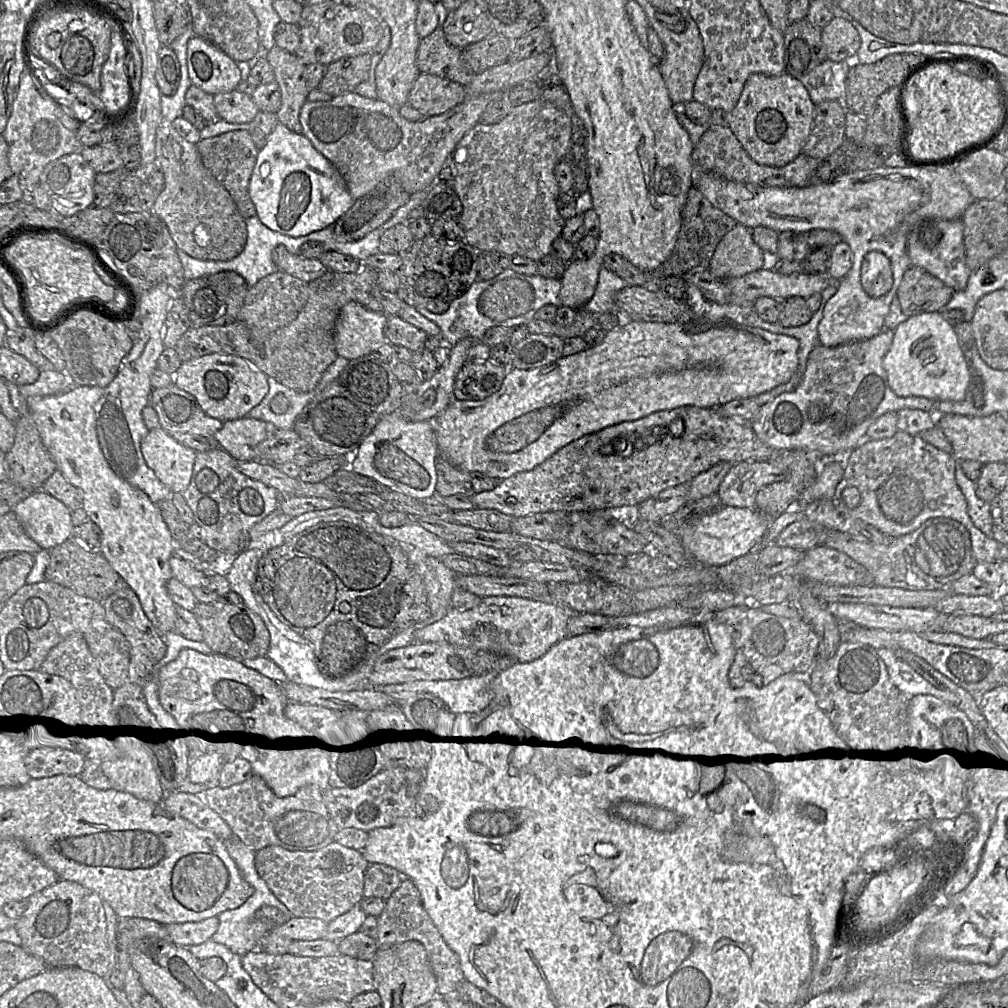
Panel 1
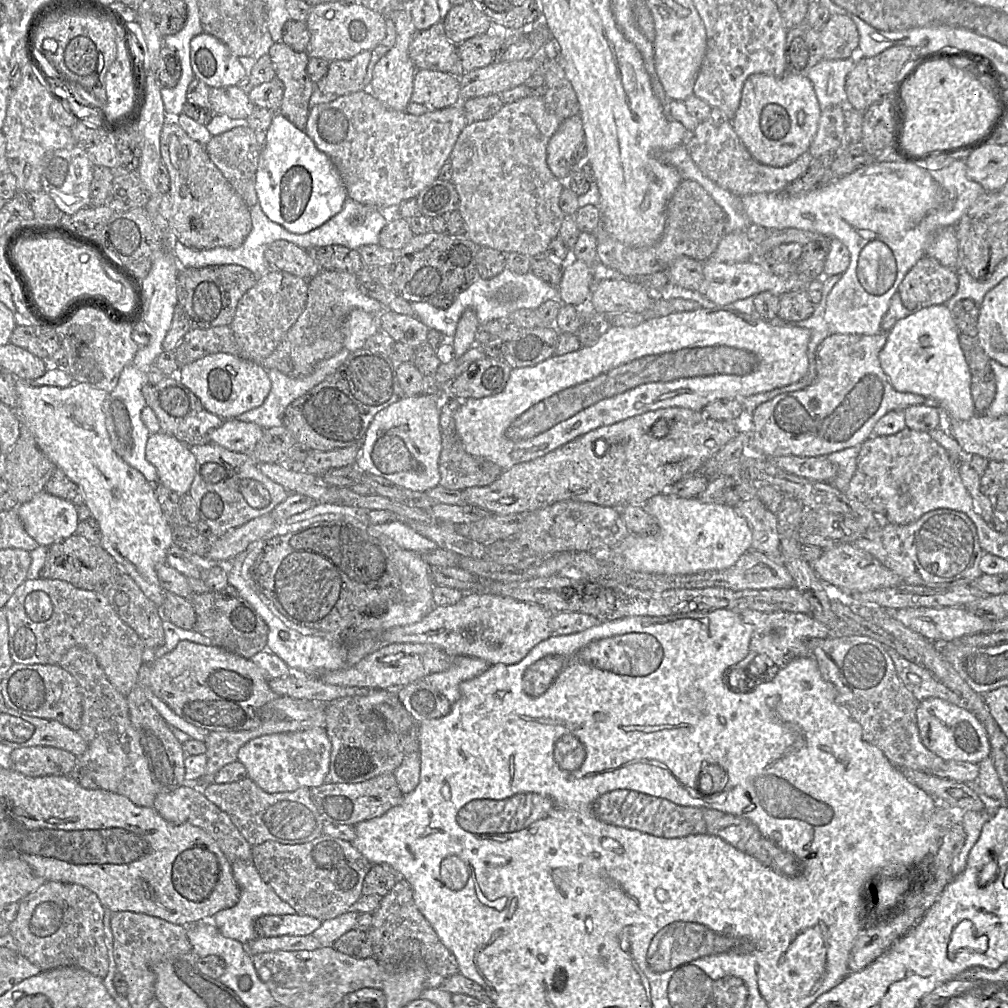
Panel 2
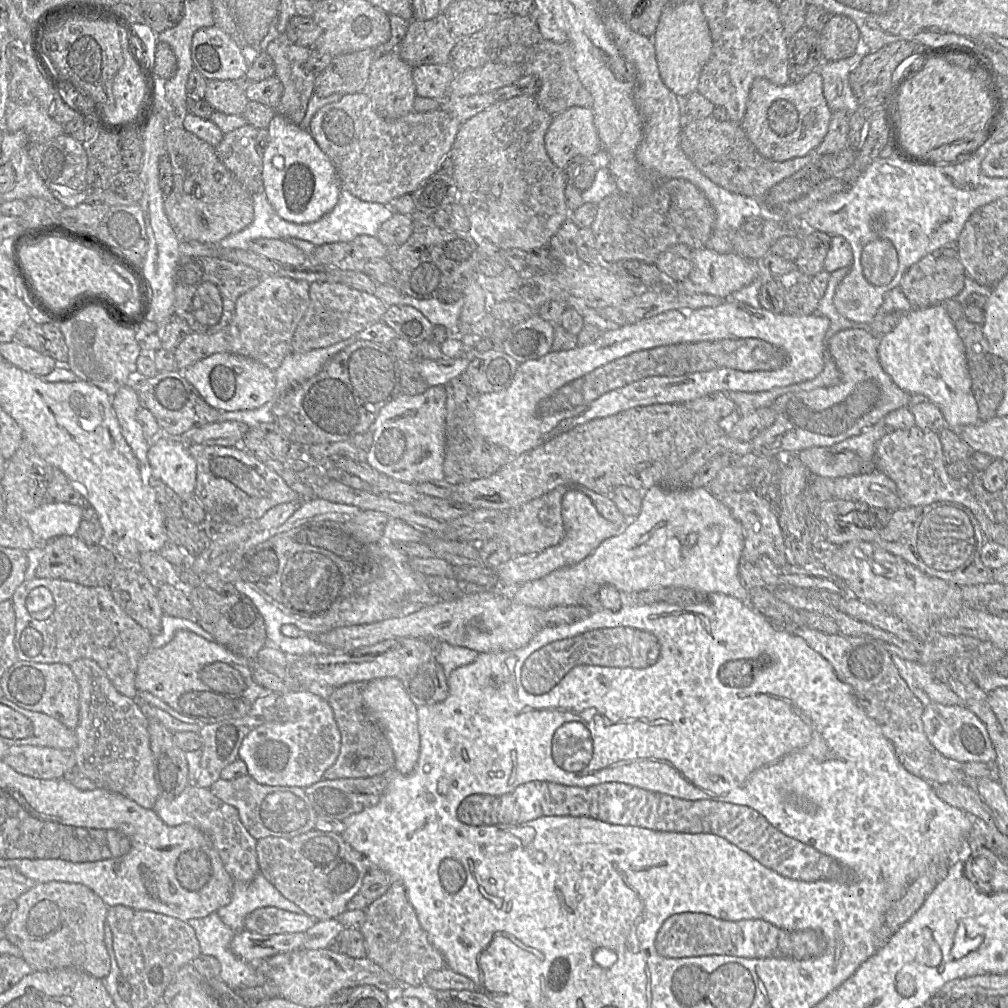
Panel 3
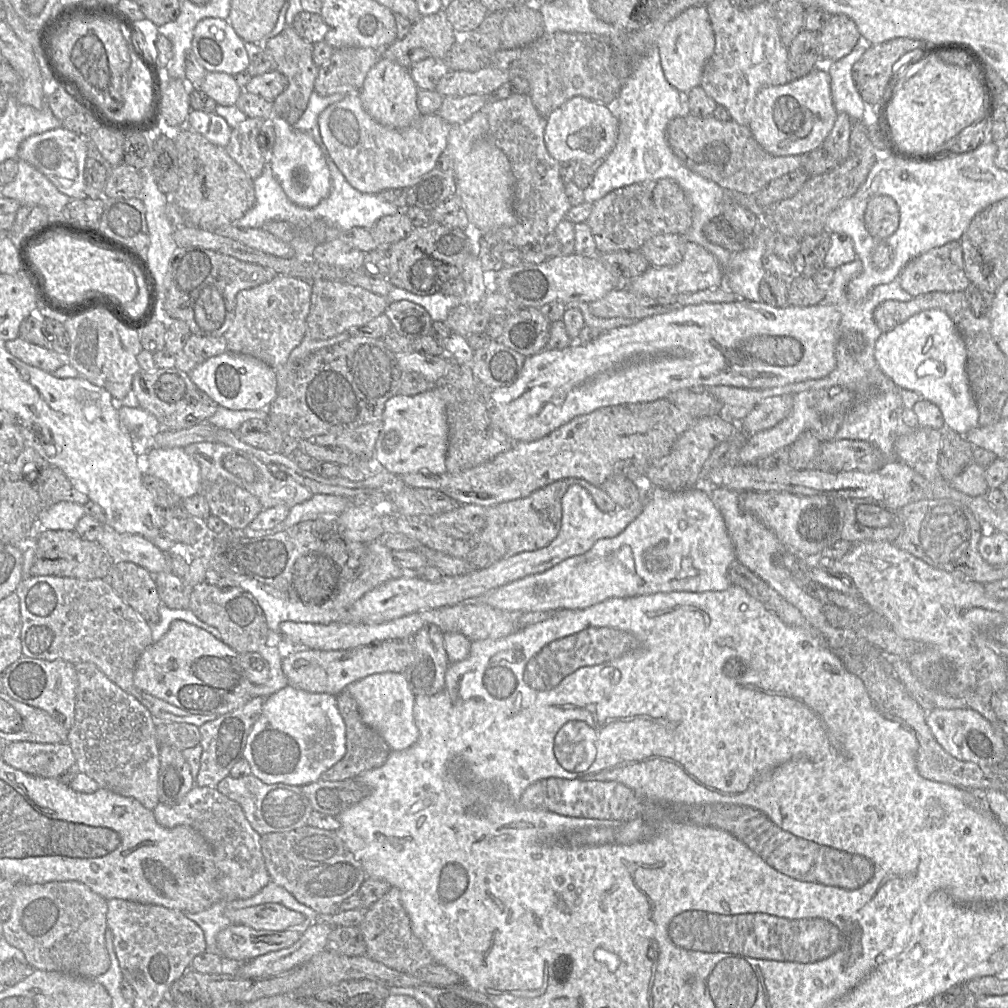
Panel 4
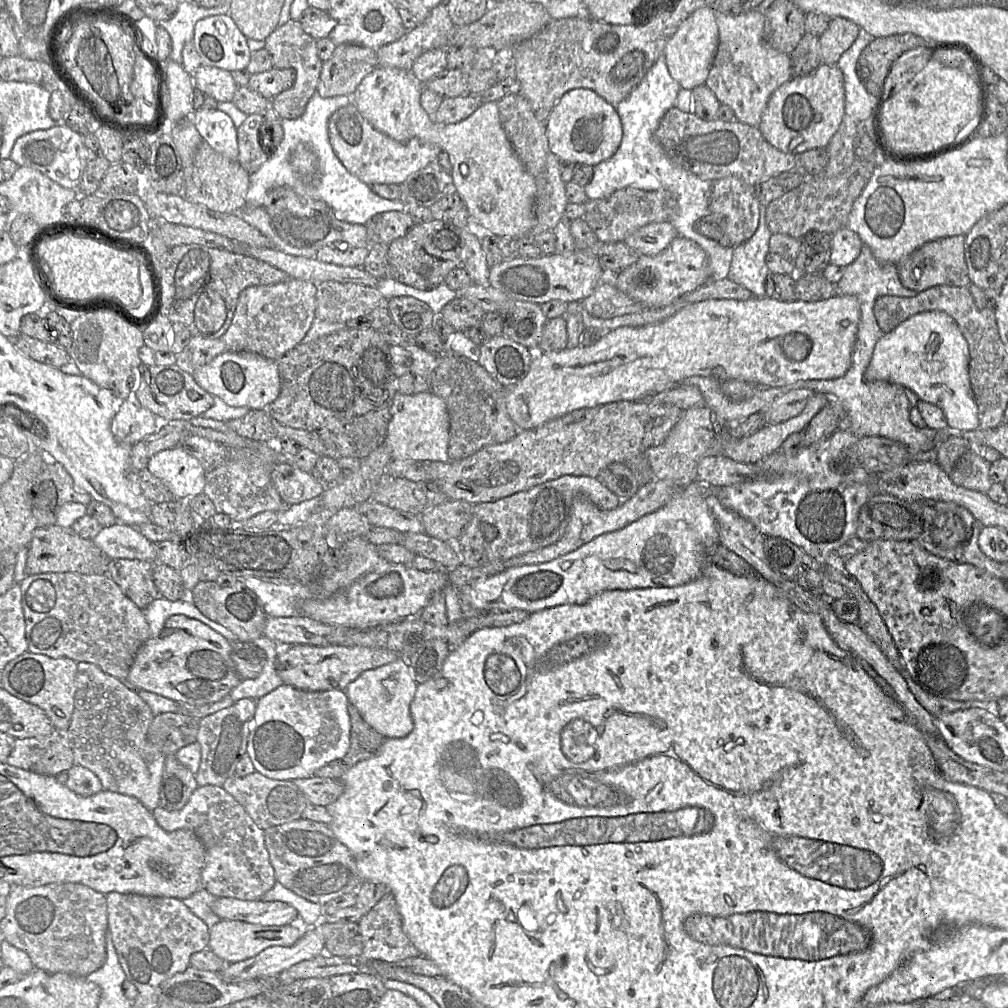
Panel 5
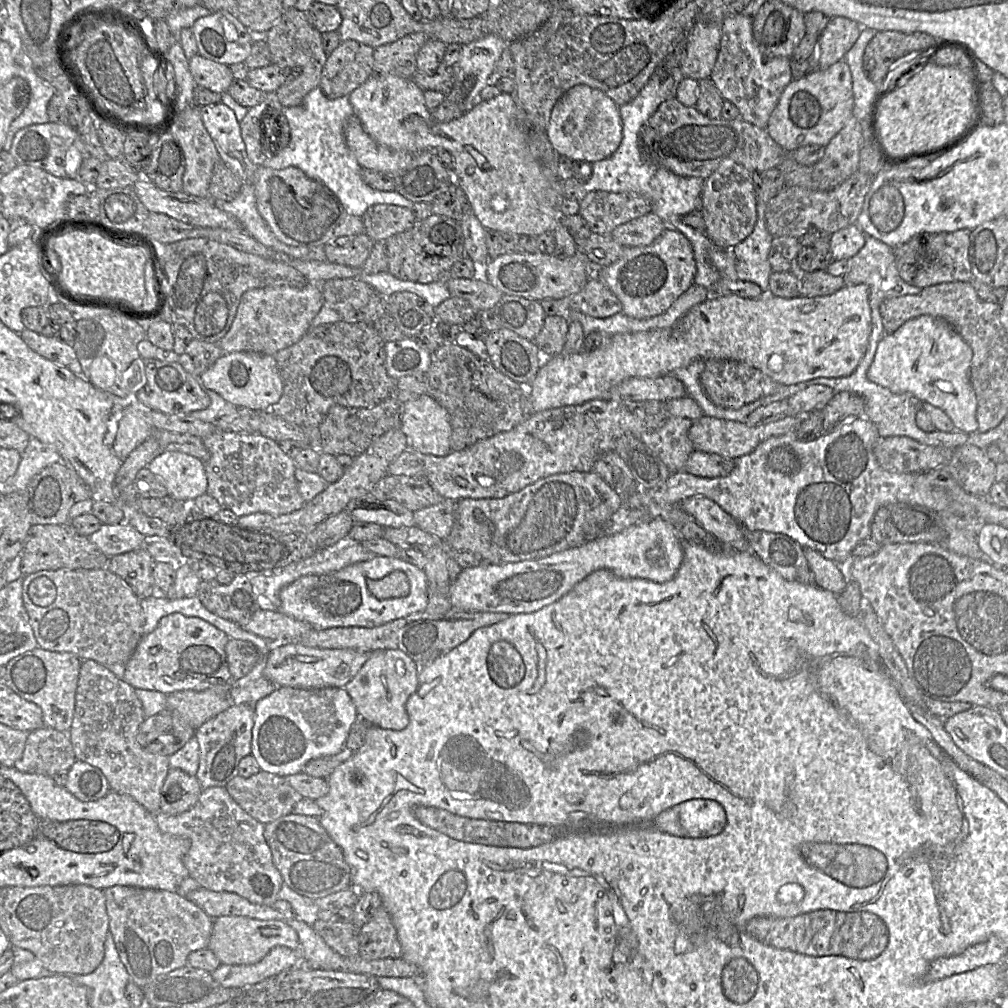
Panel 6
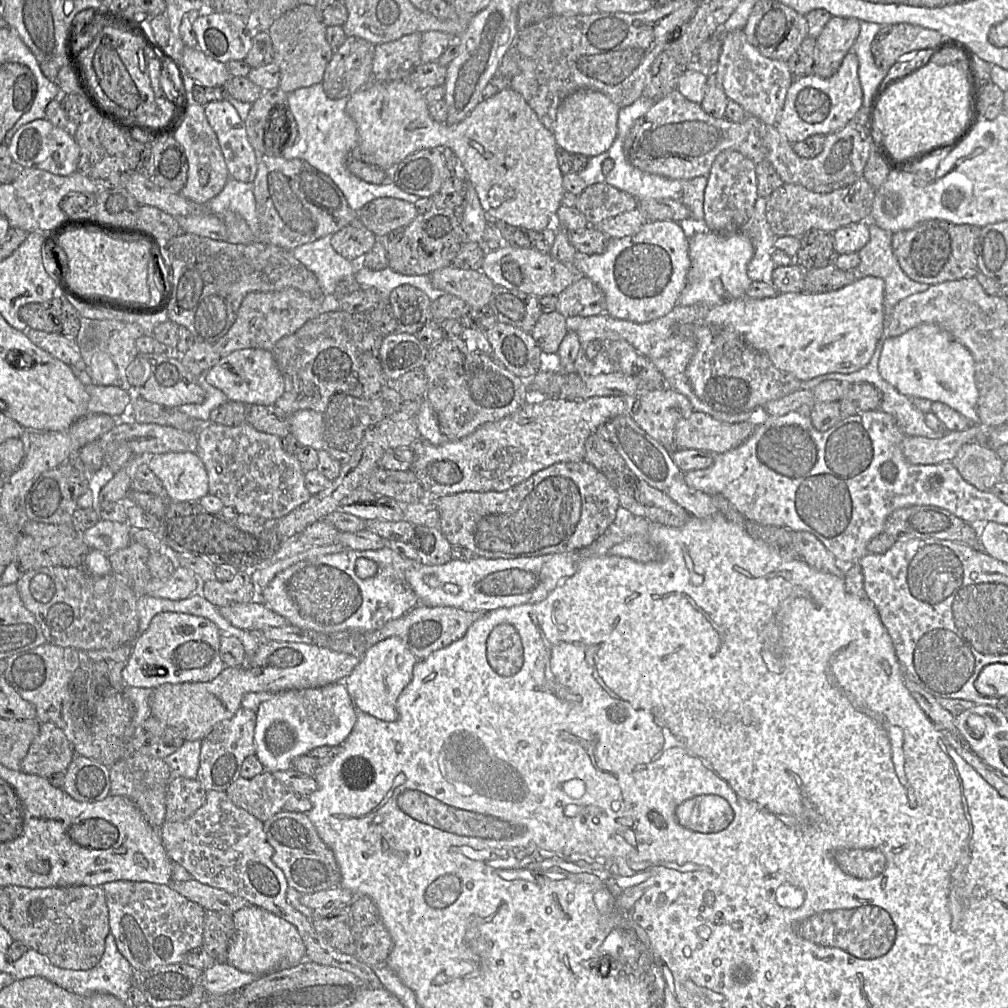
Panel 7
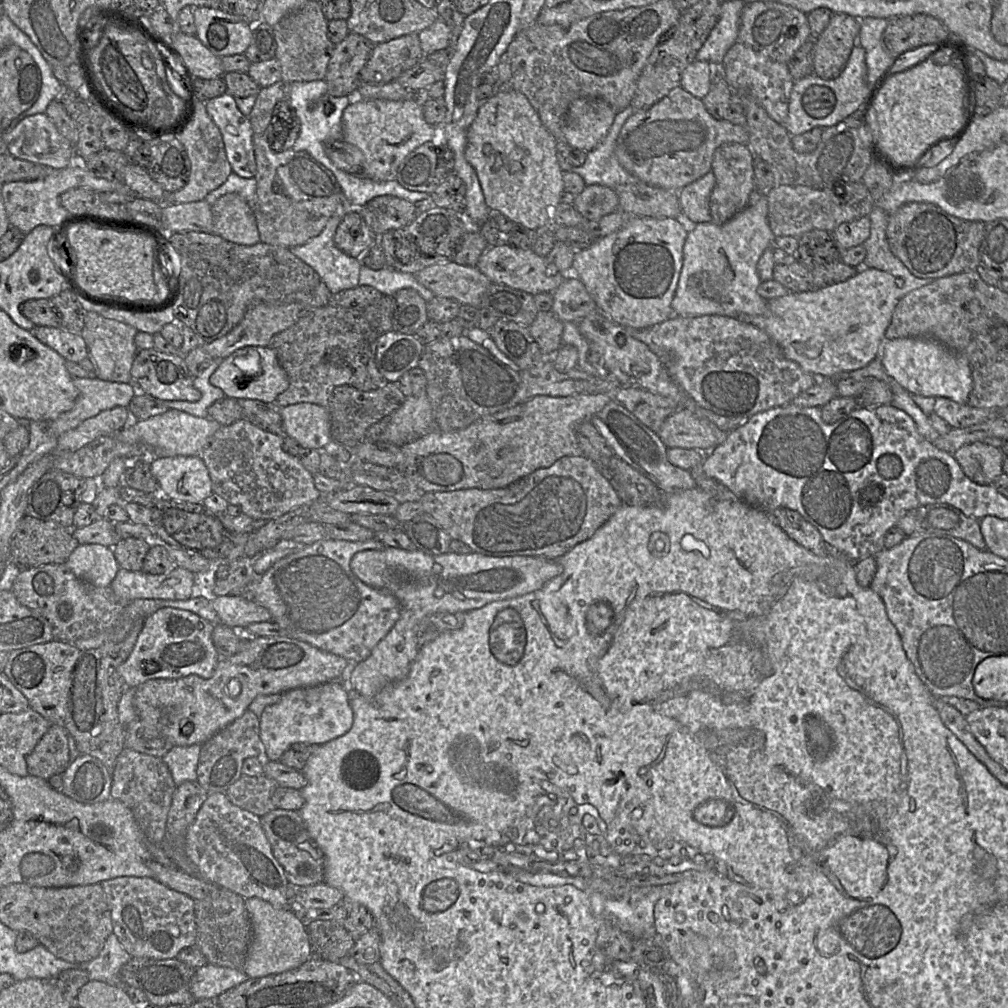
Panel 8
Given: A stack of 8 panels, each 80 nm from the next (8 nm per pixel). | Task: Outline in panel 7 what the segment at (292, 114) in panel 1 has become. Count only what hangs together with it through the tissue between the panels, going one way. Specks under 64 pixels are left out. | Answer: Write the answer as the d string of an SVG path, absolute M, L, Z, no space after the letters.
M297 3L278 16L268 33L272 41L273 62L280 69L279 88L285 93L322 82L333 51L326 40L326 26L319 21L314 6Z

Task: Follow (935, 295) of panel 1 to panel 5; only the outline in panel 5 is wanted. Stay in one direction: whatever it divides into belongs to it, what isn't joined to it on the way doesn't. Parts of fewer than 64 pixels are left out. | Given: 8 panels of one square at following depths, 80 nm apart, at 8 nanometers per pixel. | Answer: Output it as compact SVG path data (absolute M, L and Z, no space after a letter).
M965 235L944 237L926 242L897 264L901 284L917 292L937 285L969 287L971 280L965 261Z

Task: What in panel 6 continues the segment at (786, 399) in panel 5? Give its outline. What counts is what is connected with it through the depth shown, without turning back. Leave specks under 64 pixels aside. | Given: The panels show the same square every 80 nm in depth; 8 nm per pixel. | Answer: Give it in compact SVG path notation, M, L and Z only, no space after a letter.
M825 385L807 387L788 398L787 416L803 416L813 410L821 409L835 394L832 388Z

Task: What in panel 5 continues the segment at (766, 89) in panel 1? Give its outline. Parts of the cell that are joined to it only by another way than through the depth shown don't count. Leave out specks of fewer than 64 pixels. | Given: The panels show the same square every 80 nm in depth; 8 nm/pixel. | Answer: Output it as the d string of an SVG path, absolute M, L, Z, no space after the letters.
M821 63L812 73L792 77L770 96L758 125L765 140L776 149L793 155L825 148L845 115L842 71L837 65Z

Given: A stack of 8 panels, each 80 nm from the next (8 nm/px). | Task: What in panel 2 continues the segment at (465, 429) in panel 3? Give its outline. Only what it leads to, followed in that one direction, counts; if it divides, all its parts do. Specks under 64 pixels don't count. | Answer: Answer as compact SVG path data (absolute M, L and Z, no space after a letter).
M450 396L441 408L440 428L442 439L442 450L439 459L440 485L451 490L462 491L474 486L487 486L493 483L502 473L502 469L494 462L469 454L457 433L456 412L462 400Z

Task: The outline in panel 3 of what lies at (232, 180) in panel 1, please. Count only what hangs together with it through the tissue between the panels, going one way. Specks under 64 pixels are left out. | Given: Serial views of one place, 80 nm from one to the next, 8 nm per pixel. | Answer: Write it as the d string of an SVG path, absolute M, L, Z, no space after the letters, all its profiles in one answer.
M247 123L225 133L215 147L220 161L251 195L263 191L263 160L258 132L259 129Z

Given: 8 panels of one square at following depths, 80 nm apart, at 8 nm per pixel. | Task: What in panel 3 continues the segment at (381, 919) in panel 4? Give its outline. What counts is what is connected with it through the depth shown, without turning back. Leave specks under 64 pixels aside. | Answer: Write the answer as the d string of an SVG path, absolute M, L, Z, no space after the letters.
M394 880L387 892L369 904L365 912L366 921L360 931L365 941L366 957L404 986L420 986L429 972L447 967L443 955L432 945L421 927L402 882Z

